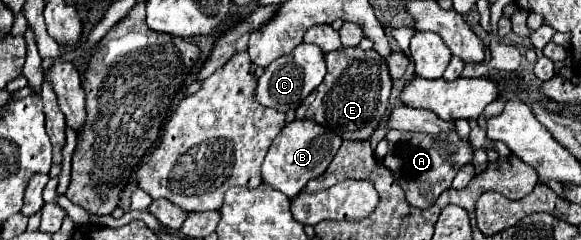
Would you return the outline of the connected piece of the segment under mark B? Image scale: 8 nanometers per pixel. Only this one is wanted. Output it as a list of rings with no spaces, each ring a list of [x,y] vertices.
[[[294,119],[292,123],[286,123],[264,157],[262,183],[284,193],[286,197],[294,199],[310,179],[314,179],[326,171],[326,167],[338,153],[340,143],[342,143],[342,139],[336,133],[324,129],[322,125],[318,125],[310,119],[304,119],[304,121]]]

